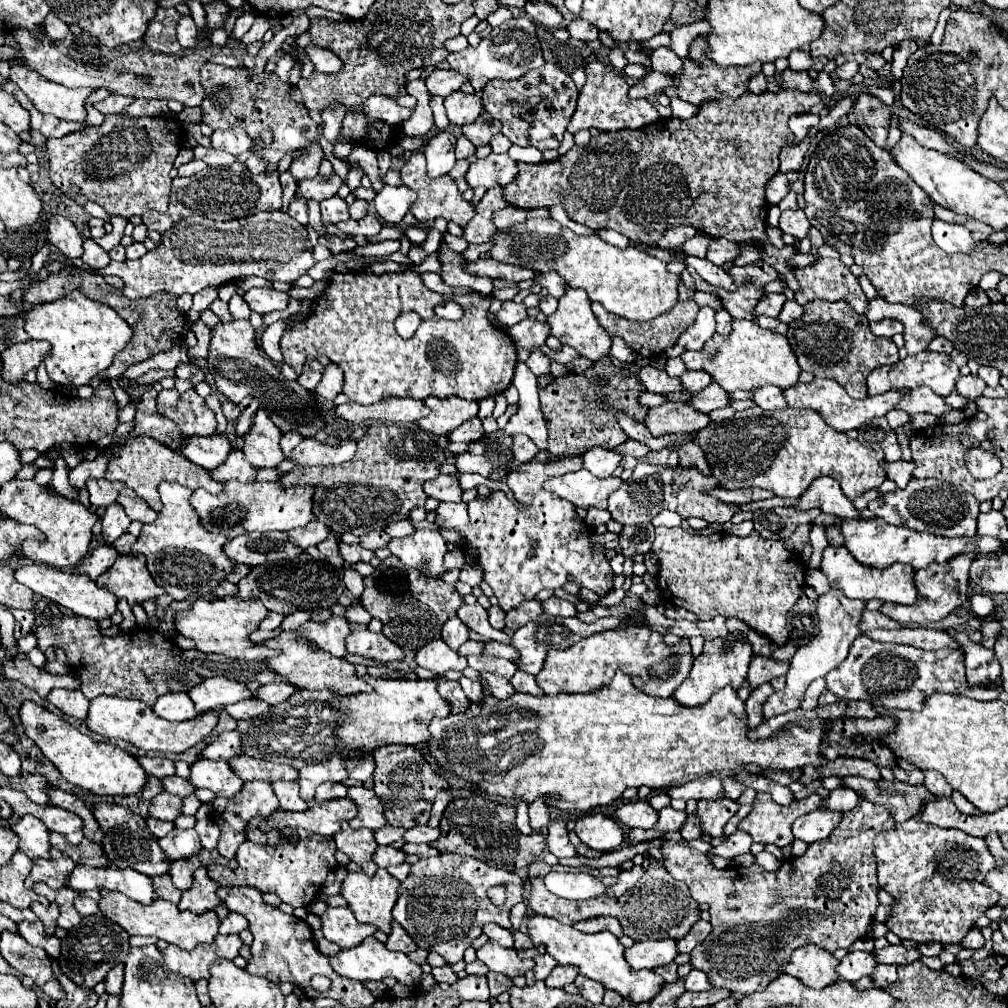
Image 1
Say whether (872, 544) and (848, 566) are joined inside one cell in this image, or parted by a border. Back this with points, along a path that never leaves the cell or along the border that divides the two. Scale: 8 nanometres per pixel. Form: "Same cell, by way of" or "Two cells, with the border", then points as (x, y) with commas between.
Two cells, with the border (844, 546), (864, 565), (884, 568), (898, 562), (911, 565), (915, 571)

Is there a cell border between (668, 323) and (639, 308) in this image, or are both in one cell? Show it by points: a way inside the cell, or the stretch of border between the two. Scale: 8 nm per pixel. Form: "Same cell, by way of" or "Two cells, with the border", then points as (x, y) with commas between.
Two cells, with the border (600, 303), (606, 311), (615, 313), (620, 317), (625, 317), (630, 321), (650, 322), (652, 319), (671, 311), (674, 305), (678, 303), (678, 284)

